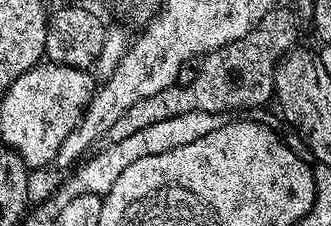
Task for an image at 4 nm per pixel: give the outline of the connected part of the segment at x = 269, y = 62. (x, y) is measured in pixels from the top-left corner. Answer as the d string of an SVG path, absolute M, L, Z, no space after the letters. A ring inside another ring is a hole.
M264 22L255 25L245 36L234 43L223 45L218 51L211 52L200 60L197 76L193 83L172 85L154 96L136 101L123 117L116 118L115 125L103 133L100 142L109 147L117 141L124 141L139 129L155 122L167 121L179 114L192 111L206 111L221 117L224 111L253 111L274 98L277 89L277 68L282 59L289 54L290 44L281 43L273 52L265 43L257 44L256 39L264 33Z

